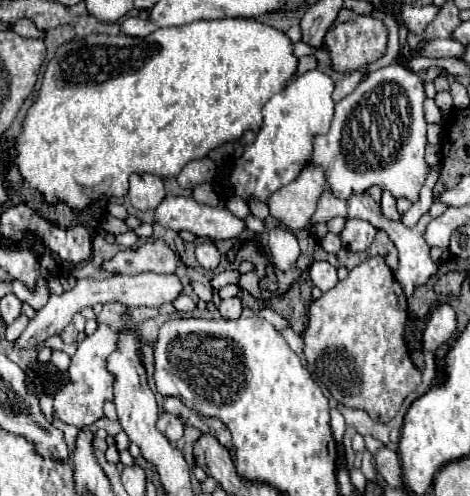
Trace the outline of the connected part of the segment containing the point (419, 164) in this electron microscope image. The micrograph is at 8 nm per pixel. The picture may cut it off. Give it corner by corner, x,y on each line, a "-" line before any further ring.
393,63
383,69
377,69
369,73
365,81
359,83
359,87
347,95
343,101
335,105
335,115
329,127
327,135
319,135
313,141
313,159
311,163
321,165
327,173
327,187
337,197
351,197
353,193
363,193
371,185
379,185
381,189
391,191
397,199
407,197
411,201
419,199
421,185
425,183
427,175
427,163
423,159
425,155
425,129
427,123
423,119
423,101
425,101
425,89
423,79
415,75
413,71

